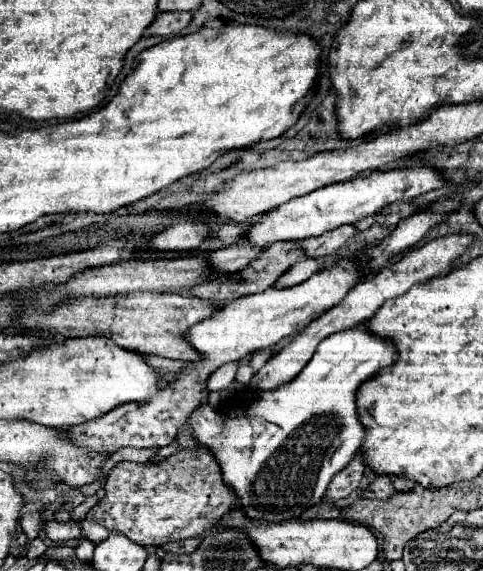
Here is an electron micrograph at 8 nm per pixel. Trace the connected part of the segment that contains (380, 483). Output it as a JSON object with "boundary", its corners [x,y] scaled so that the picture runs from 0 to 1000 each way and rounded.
{"boundary":[[[781,834],[781,837],[764,848],[764,855],[752,862],[752,869],[756,869],[756,872],[797,876],[797,872],[805,872],[814,862],[818,862],[818,855],[814,855],[810,837],[805,837],[805,834]]]}

